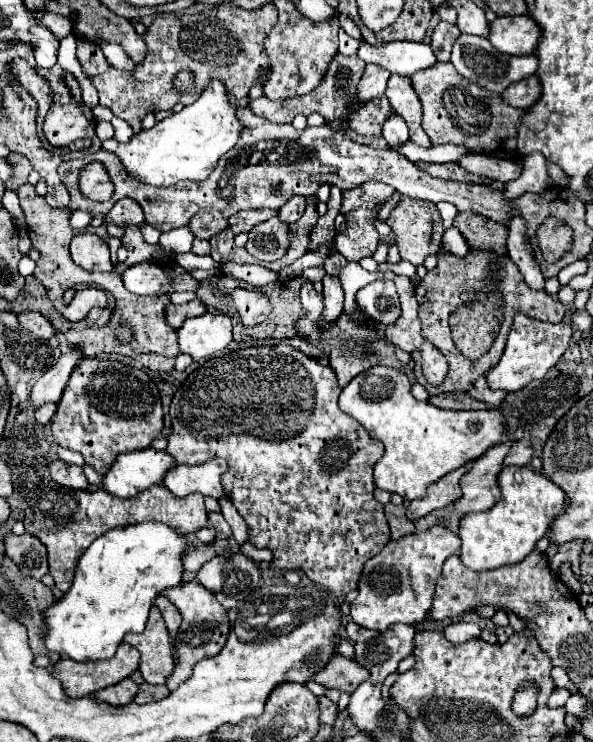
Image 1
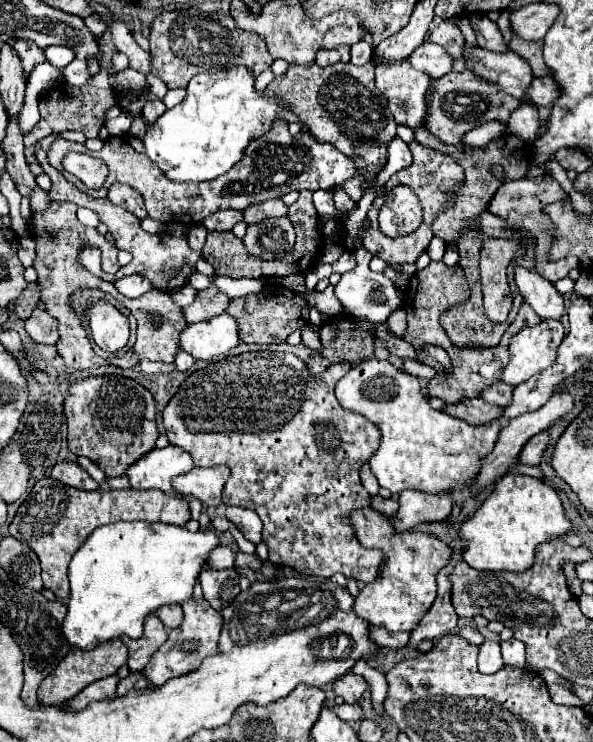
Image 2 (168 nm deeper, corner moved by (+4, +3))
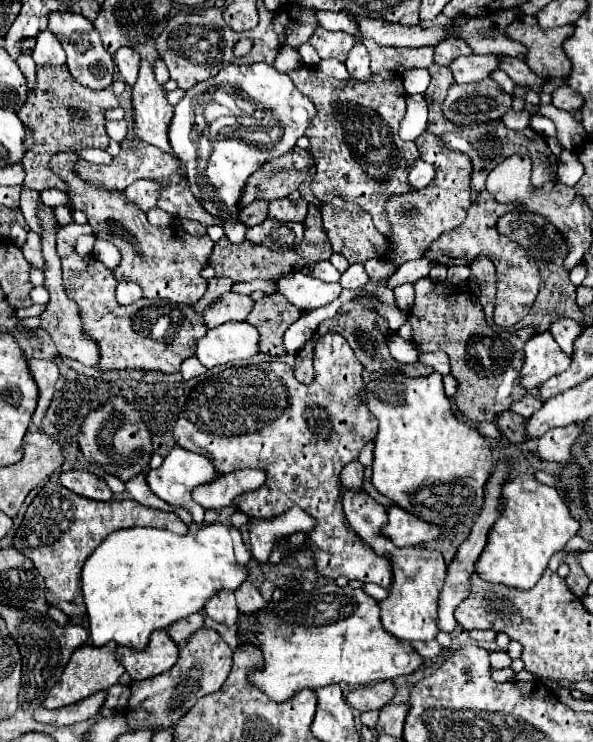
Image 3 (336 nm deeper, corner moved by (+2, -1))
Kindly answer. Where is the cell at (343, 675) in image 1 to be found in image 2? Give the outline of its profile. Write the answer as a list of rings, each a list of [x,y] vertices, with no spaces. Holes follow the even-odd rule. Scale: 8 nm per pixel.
[[[348,673],[348,675],[340,675],[340,679],[336,679],[336,683],[332,683],[332,689],[346,703],[356,703],[362,697],[362,693],[368,689],[368,685],[366,685],[364,677]]]

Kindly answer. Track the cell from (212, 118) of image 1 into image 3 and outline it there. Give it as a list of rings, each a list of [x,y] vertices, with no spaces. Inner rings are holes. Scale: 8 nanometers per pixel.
[[[254,63],[254,65],[242,65],[242,67],[228,65],[220,69],[218,75],[190,87],[186,95],[174,107],[174,119],[170,123],[170,133],[168,133],[172,149],[186,163],[190,189],[194,197],[200,201],[200,205],[214,217],[224,215],[222,229],[224,229],[224,235],[232,243],[242,243],[248,231],[248,227],[238,221],[238,215],[240,215],[238,199],[242,197],[246,179],[262,163],[276,159],[278,155],[284,155],[286,151],[292,151],[296,141],[304,135],[304,131],[312,123],[314,115],[316,115],[314,103],[306,95],[302,95],[302,91],[294,87],[292,79],[286,73],[280,73],[272,65],[266,65],[266,63]],[[276,125],[282,127],[282,135],[278,137],[278,141],[270,141],[270,131]]]

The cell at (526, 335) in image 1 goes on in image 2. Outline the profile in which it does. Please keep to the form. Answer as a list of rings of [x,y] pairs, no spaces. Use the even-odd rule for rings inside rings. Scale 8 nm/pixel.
[[[546,319],[512,335],[508,345],[510,359],[502,371],[502,381],[508,385],[518,385],[550,367],[556,361],[556,349],[562,339],[564,325],[556,319]]]

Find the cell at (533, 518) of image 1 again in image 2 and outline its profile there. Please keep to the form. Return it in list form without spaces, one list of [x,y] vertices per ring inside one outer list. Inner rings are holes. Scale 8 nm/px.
[[[520,473],[502,475],[494,491],[480,509],[460,525],[458,535],[464,539],[464,561],[478,571],[524,571],[534,561],[534,549],[552,537],[572,531],[564,517],[558,493],[544,481]]]

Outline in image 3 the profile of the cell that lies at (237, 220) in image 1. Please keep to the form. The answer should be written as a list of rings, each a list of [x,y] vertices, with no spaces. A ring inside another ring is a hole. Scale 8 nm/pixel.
[[[300,197],[298,201],[290,201],[290,199],[276,199],[270,201],[270,219],[280,219],[280,221],[298,221],[304,223],[308,213],[308,203]]]

